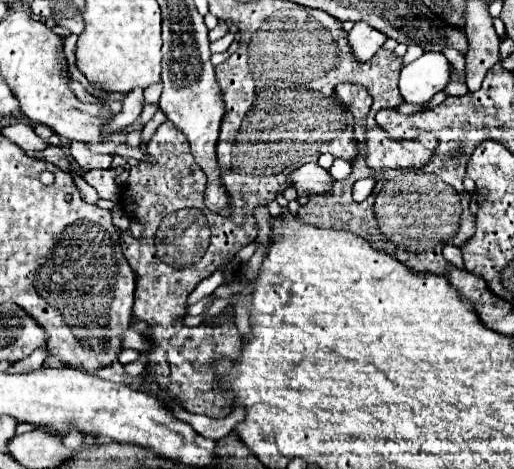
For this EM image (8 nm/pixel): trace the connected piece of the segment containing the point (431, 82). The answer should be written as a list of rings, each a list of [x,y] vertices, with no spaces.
[[[426,51],[400,71],[400,93],[406,103],[426,103],[450,83],[450,63],[442,53]]]

